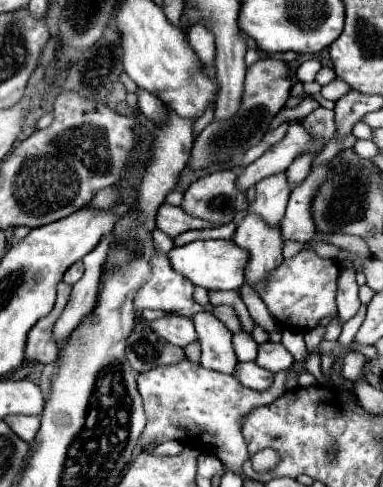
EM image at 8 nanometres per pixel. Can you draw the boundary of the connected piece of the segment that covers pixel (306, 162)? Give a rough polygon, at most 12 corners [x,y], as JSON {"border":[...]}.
{"border":[[301,155],[285,171],[291,189],[305,181],[313,155]]}

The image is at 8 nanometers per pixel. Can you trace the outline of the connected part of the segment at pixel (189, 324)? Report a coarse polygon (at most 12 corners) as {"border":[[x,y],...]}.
{"border":[[163,317],[149,327],[165,341],[187,347],[197,331],[187,317]]}

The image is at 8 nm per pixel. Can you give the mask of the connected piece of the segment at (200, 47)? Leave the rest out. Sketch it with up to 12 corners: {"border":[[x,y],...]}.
{"border":[[203,25],[189,29],[189,45],[205,65],[215,65],[215,39]]}

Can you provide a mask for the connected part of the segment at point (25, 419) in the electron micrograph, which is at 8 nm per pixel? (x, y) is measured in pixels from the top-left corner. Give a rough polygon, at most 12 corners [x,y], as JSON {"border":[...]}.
{"border":[[9,415],[3,419],[23,441],[33,441],[39,417]]}

